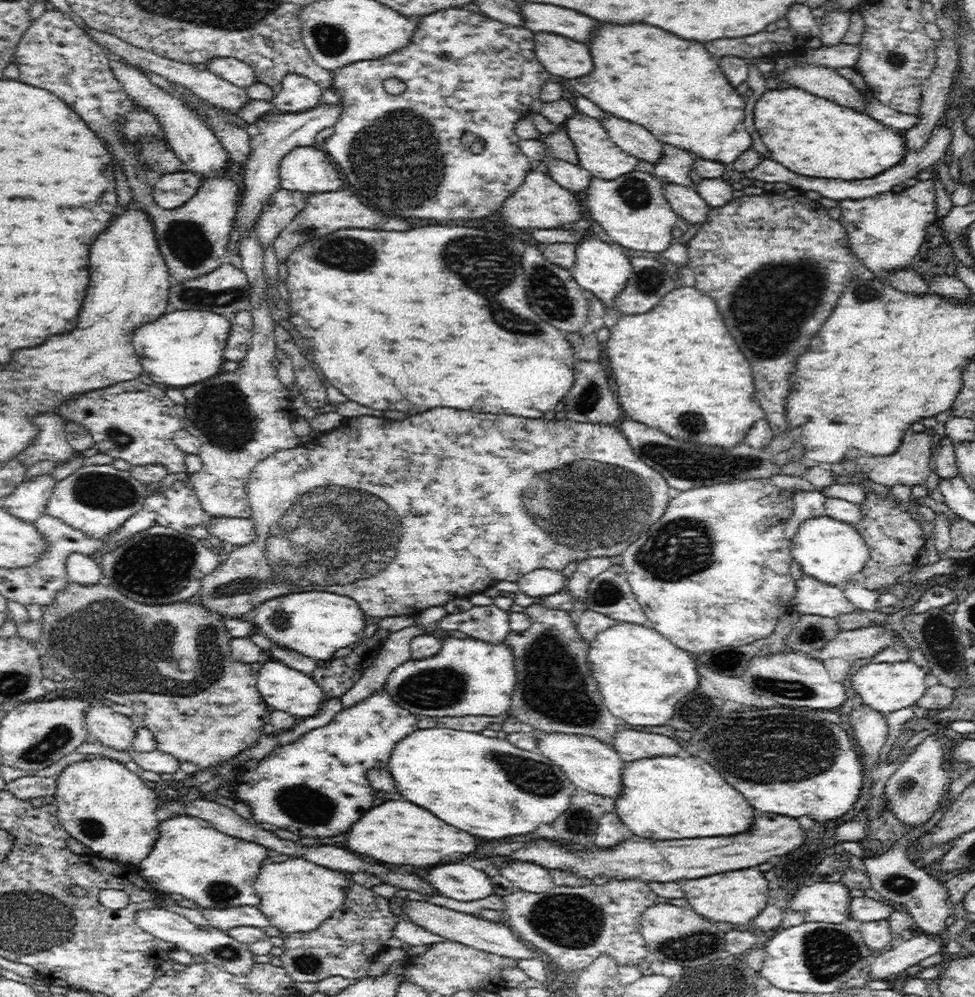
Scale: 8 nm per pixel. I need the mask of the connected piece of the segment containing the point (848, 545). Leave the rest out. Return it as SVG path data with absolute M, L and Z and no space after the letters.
M825 515L804 520L789 547L793 560L799 564L804 574L828 585L844 586L856 578L870 556L868 545L854 525Z

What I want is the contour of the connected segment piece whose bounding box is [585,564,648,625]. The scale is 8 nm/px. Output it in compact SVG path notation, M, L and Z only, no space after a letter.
M610 565L592 579L587 589L587 608L618 622L647 625L647 616L634 597L622 565Z

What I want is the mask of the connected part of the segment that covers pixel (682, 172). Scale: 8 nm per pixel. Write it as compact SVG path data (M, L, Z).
M664 144L662 158L654 164L652 174L664 184L690 186L693 184L692 179L689 178L690 170L693 169L695 160L696 157L688 150L678 150L674 146Z

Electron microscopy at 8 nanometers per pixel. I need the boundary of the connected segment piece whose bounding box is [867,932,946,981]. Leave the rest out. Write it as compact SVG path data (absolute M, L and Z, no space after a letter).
M915 932L910 940L902 940L888 952L877 952L872 957L868 969L871 980L888 980L906 971L913 965L933 954L943 952L946 937L944 935L926 935Z

